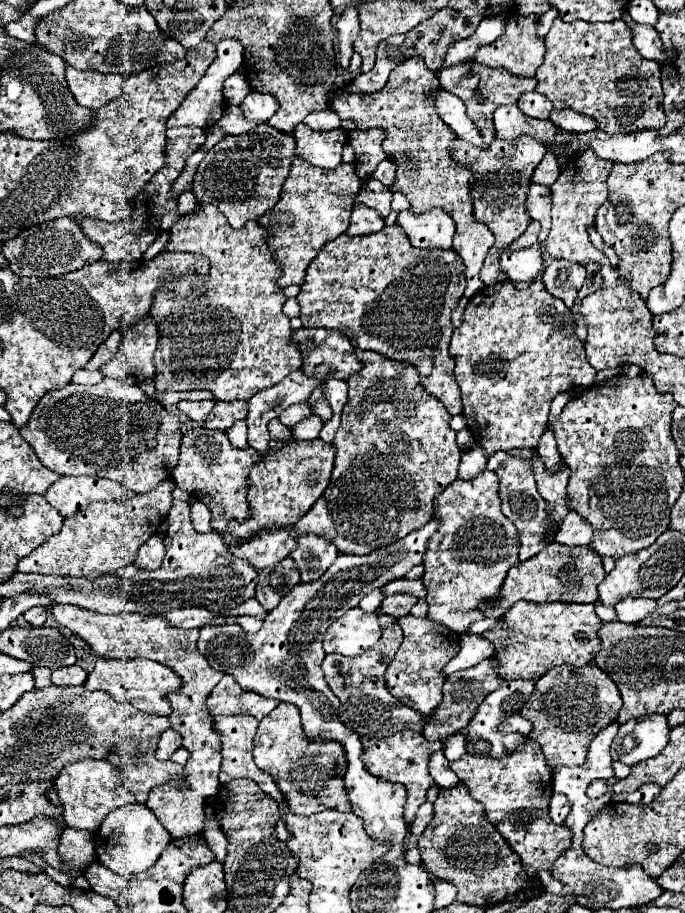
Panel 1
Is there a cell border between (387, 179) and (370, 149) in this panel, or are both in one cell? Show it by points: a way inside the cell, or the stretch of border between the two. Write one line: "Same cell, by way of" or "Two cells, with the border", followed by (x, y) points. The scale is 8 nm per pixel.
Two cells, with the border (372, 177), (373, 172), (377, 169), (377, 166), (383, 160), (388, 159)

